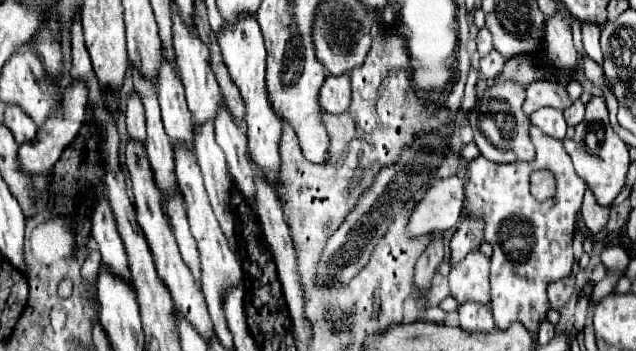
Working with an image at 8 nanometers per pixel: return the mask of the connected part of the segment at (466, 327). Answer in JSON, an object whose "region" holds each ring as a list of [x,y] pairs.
{"region":[[[465,303],[459,307],[459,321],[463,331],[493,331],[493,315],[489,307],[477,303]]]}

